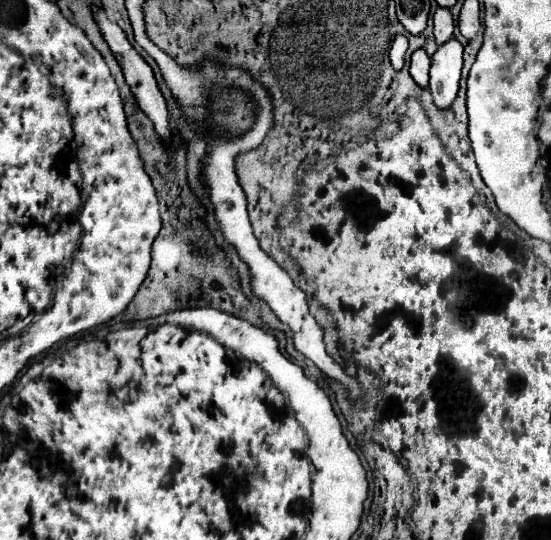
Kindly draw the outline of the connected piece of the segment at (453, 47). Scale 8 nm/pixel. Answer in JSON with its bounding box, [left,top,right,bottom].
[430,39,462,109]

